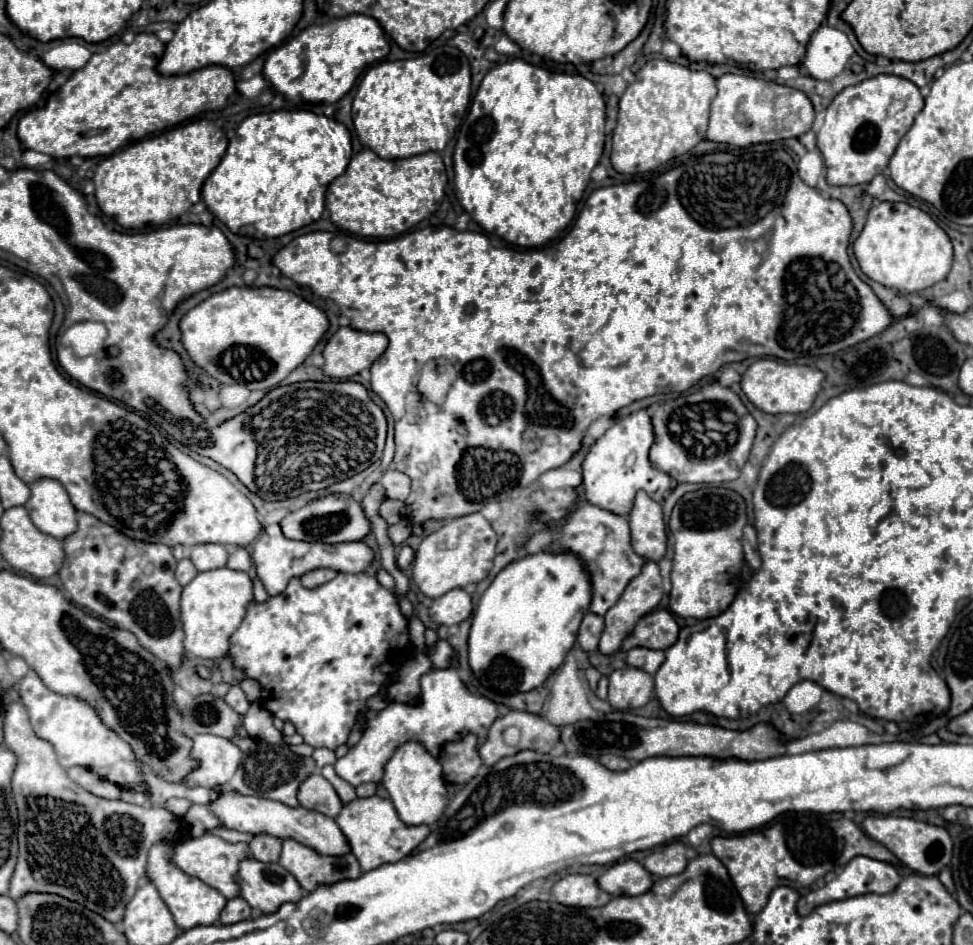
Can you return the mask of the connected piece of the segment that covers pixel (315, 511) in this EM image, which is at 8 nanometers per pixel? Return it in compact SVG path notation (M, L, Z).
M329 495L311 501L309 505L291 511L281 523L281 531L287 539L301 539L301 541L319 541L319 543L341 543L341 541L359 541L369 531L369 519L363 513L363 507L345 495Z

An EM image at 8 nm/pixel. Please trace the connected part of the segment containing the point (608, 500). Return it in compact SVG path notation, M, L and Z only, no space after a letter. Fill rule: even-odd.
M645 409L627 415L625 419L619 419L613 427L607 429L603 437L599 437L587 451L581 469L583 469L583 493L585 499L593 505L611 511L615 515L627 515L633 505L633 497L639 489L647 491L651 497L667 493L671 489L671 479L667 473L655 469L649 463L649 447L653 443L653 427L651 417ZM623 427L623 431L619 429Z

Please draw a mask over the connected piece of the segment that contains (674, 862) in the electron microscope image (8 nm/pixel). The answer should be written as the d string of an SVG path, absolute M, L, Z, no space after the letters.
M681 841L667 843L651 851L643 861L643 867L655 877L677 875L685 869L685 865L687 865L687 849L683 847Z

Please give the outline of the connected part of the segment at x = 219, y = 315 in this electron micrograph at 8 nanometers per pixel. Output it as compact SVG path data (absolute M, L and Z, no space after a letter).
M229 287L223 289L209 299L201 301L197 307L187 311L179 321L181 343L189 355L189 359L201 367L207 375L217 379L219 383L227 385L245 385L247 389L273 389L279 385L295 367L299 367L305 357L313 351L319 343L323 333L327 331L329 323L321 309L307 303L299 295L283 289L271 287Z

